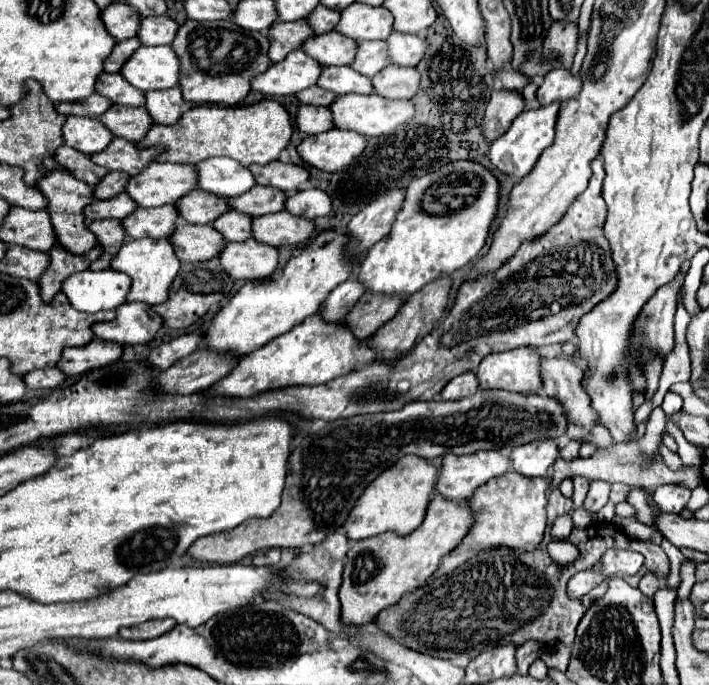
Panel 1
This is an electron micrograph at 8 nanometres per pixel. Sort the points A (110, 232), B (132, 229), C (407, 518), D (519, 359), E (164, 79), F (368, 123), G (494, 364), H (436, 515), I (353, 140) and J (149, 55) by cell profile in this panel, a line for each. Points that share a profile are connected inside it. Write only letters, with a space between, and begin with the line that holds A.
A
B
C
D G
E J
F
H
I

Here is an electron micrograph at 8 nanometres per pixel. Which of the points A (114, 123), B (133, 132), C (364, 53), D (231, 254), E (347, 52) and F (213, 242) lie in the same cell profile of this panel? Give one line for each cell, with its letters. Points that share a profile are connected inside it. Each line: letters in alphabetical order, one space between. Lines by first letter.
A B
C
D
E
F

